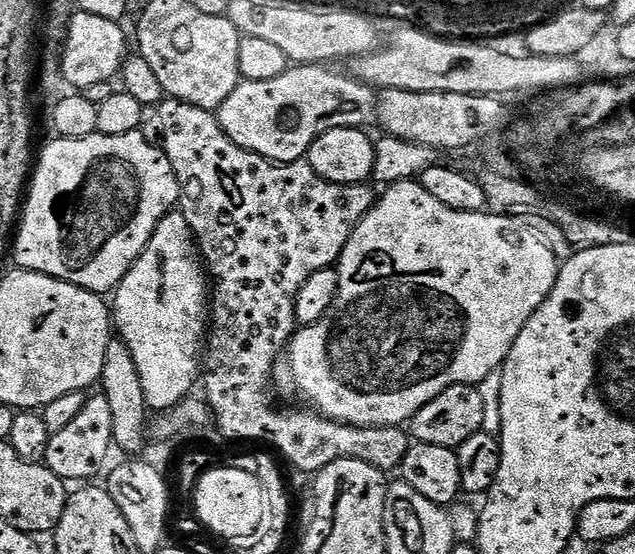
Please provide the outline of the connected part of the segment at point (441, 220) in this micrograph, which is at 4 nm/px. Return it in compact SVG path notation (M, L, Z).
M420 181L411 182L395 182L388 187L389 190L385 195L378 197L373 203L373 207L367 212L365 219L357 225L355 232L351 236L351 240L347 240L347 248L343 248L341 253L341 261L335 267L337 273L337 295L332 295L329 303L329 309L322 314L318 322L312 322L309 326L301 326L294 333L288 347L287 359L289 358L289 374L293 377L293 386L310 402L308 405L312 407L316 413L324 414L326 418L334 422L345 422L349 426L364 426L372 428L375 426L396 426L408 423L414 416L415 412L419 412L419 408L423 408L423 404L431 404L431 400L435 400L435 396L439 396L439 392L443 392L452 386L477 386L487 376L498 373L501 367L505 365L505 358L511 352L511 348L515 344L515 340L519 336L519 332L523 332L523 328L527 324L527 320L531 320L531 316L539 308L539 304L543 304L543 300L547 300L547 296L555 288L555 280L557 279L557 271L559 269L559 258L553 255L553 250L532 230L530 223L523 218L508 218L507 216L499 216L482 212L472 214L471 212L455 212L451 208L447 208L447 204L439 204L439 200L435 200L435 196L431 196L431 192L427 192L427 188L423 188Z

